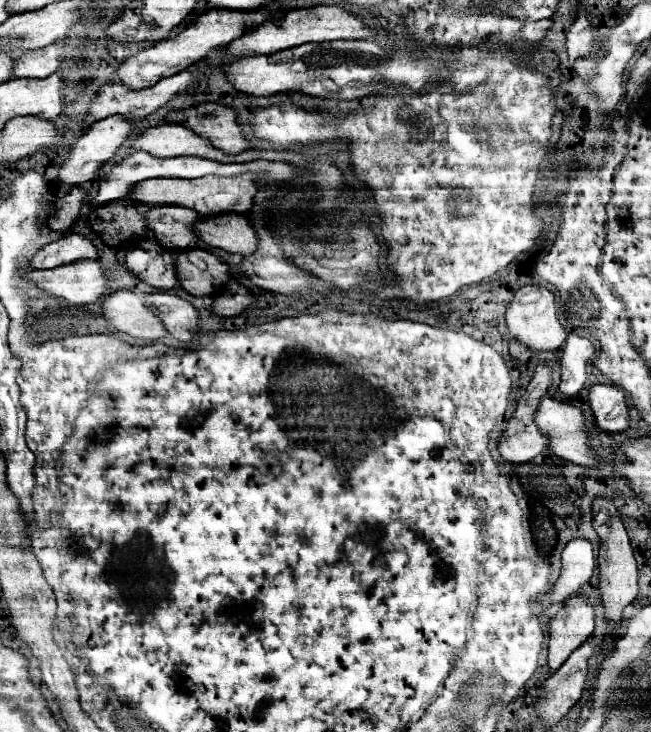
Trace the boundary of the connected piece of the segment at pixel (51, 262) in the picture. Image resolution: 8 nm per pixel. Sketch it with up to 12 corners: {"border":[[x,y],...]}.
{"border":[[65,234],[33,258],[33,268],[55,268],[101,258],[89,236]]}

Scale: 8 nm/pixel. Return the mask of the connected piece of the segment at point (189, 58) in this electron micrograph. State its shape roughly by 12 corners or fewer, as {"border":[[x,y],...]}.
{"border":[[273,4],[243,12],[213,8],[175,38],[119,66],[147,88],[229,46],[253,26],[281,22]]}

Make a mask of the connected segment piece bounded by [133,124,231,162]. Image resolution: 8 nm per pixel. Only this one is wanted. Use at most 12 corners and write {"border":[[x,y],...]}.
{"border":[[183,124],[139,132],[133,148],[157,158],[201,156],[229,154]]}

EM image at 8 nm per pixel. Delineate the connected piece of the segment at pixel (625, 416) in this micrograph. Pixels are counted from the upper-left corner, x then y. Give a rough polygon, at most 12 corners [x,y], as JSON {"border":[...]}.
{"border":[[613,384],[589,388],[595,422],[605,432],[631,426],[625,392]]}

